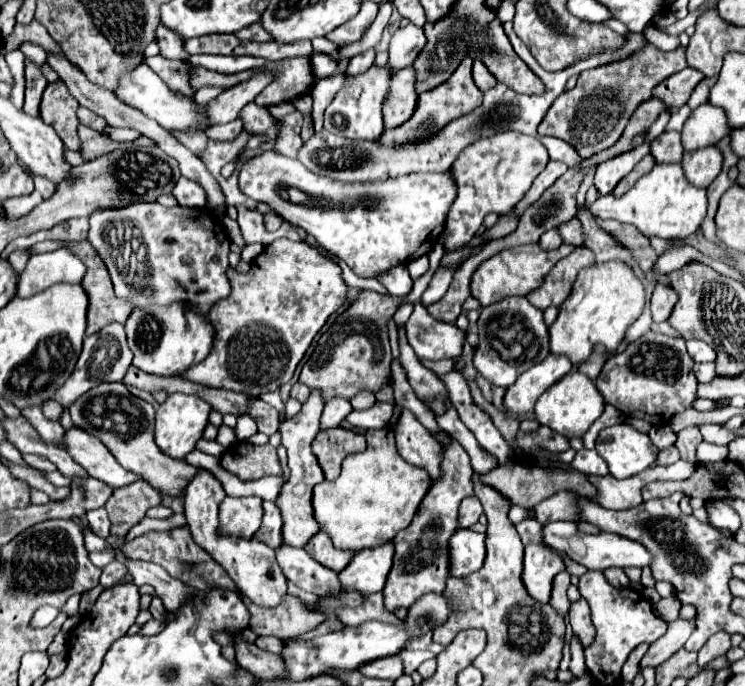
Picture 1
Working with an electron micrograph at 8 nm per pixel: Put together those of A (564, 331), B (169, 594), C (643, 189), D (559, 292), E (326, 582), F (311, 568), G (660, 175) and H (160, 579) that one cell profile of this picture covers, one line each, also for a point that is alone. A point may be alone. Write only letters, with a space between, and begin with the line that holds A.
A
B H
C G
D
E F

